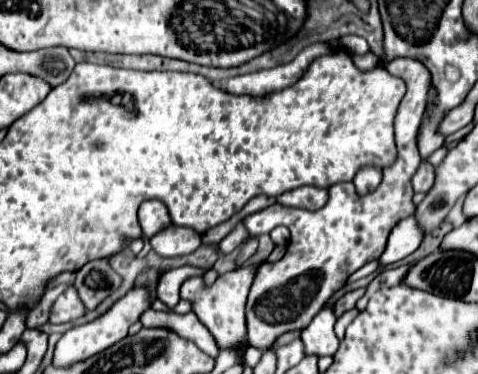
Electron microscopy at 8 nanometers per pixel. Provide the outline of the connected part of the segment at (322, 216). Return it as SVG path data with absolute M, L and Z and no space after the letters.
M401 57L389 61L385 69L401 79L407 79L407 93L399 103L395 115L399 157L391 167L383 169L381 185L373 193L359 197L353 189L353 183L339 183L329 189L327 205L317 211L283 207L275 203L243 219L243 225L251 236L269 234L276 226L285 226L290 231L285 257L275 263L265 261L255 271L245 307L247 333L253 347L267 349L281 333L291 329L305 329L311 319L323 309L325 301L345 285L351 273L361 269L365 263L381 257L387 247L391 229L415 211L415 205L411 201L411 177L421 165L415 135L427 107L425 99L431 83L431 73L417 59Z

